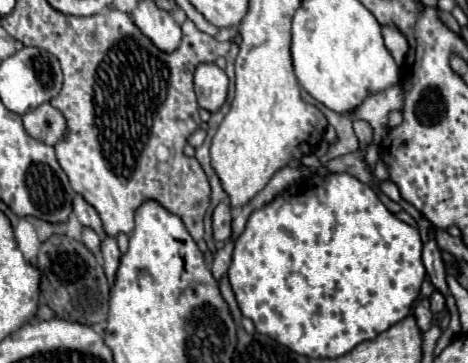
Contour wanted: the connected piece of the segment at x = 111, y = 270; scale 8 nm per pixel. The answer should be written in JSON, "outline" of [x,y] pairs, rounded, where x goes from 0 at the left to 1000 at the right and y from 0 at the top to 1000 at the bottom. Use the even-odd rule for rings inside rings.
{"outline":[[[222,656],[218,661],[218,711],[222,711],[222,744],[226,744],[226,766],[231,766],[231,782],[244,788],[244,771],[248,771],[248,749],[252,749],[252,733],[256,733],[256,689],[252,689],[252,672],[244,656]]]}

